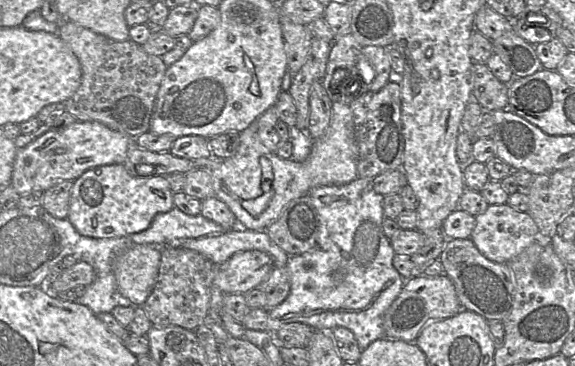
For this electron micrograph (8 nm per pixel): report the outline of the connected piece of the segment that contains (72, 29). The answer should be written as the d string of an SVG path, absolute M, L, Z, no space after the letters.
M66 21L58 28L58 35L77 57L82 77L77 91L65 102L56 103L64 103L68 112L74 115L78 121L98 121L133 139L148 132L157 93L167 70L161 57L148 54L141 45L131 39L115 41L71 21Z

